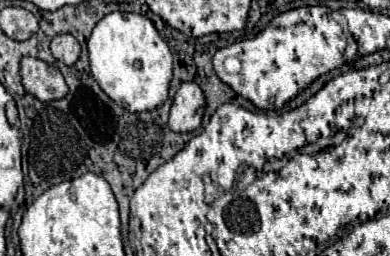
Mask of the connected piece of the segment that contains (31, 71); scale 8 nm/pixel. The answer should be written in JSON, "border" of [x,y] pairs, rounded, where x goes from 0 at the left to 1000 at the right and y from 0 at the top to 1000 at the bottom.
{"border":[[[77,219],[56,227],[51,289],[67,359],[97,383],[103,398],[154,391],[174,367],[174,336],[149,258],[108,242],[103,227],[77,227]]]}

